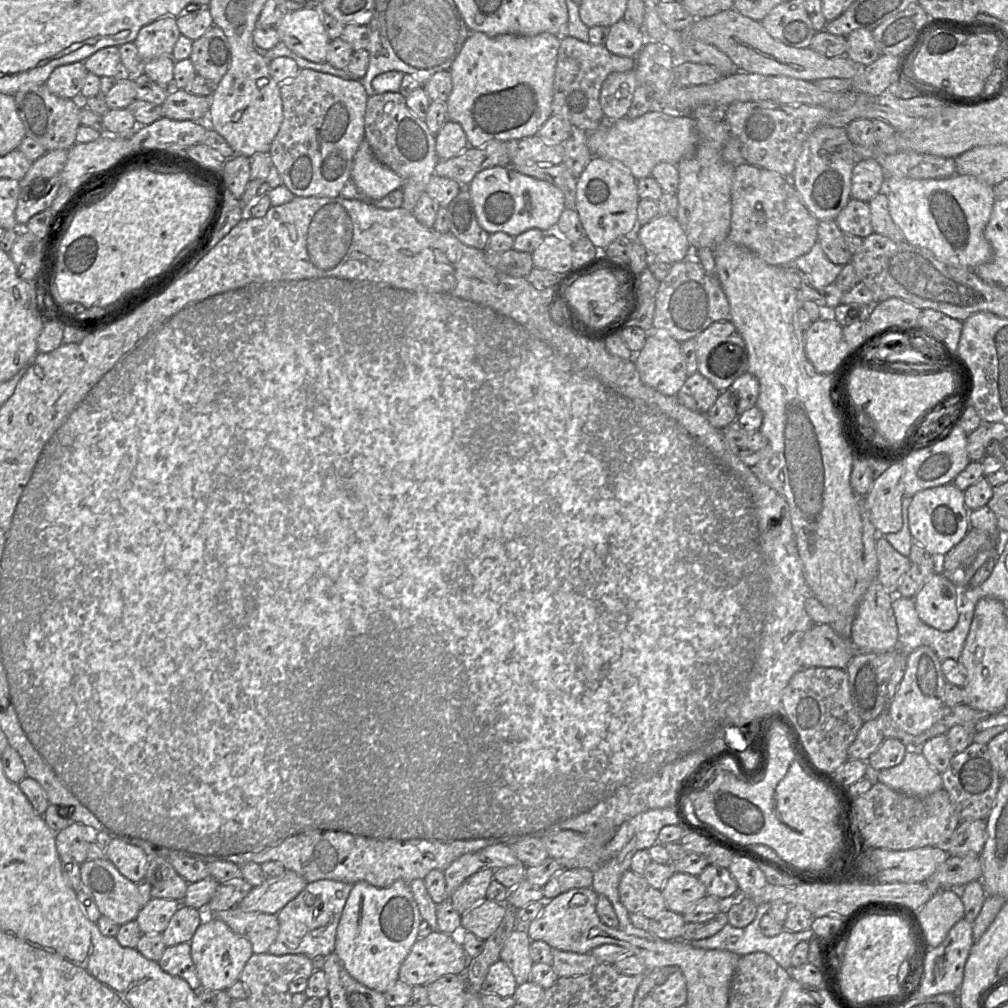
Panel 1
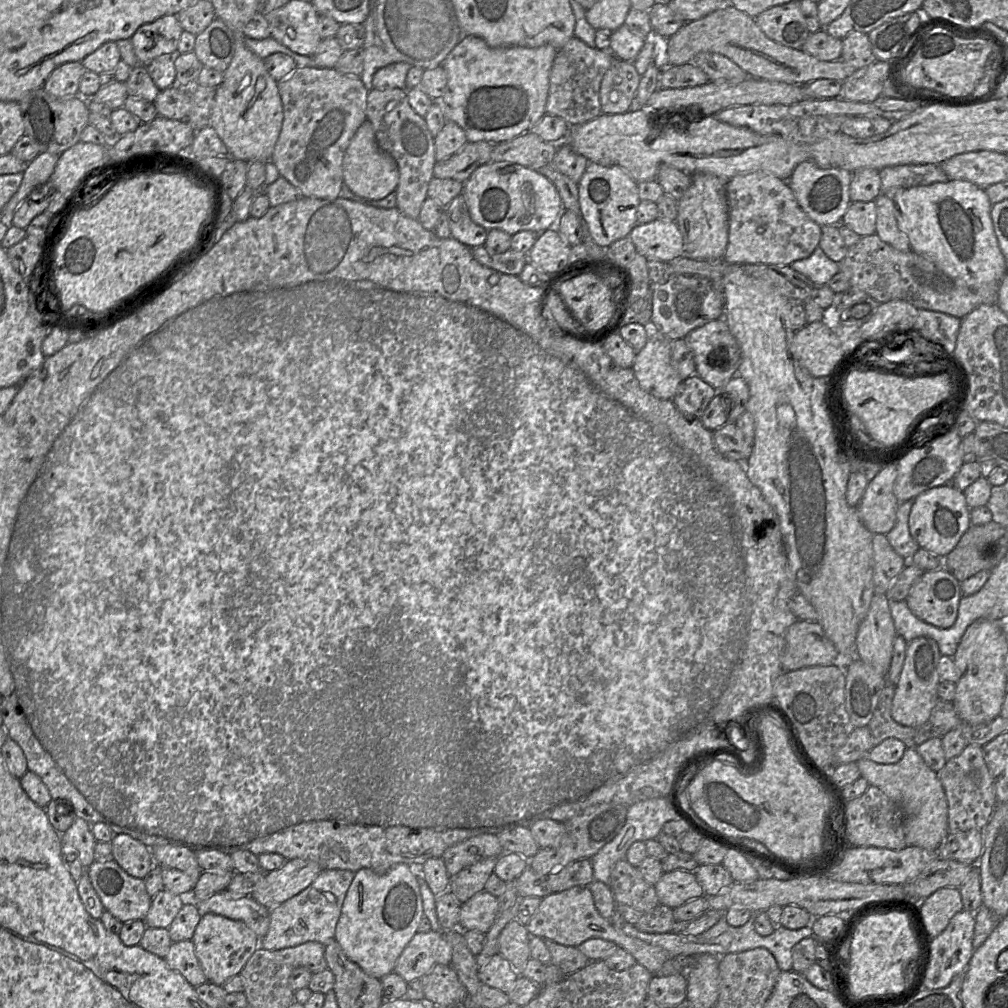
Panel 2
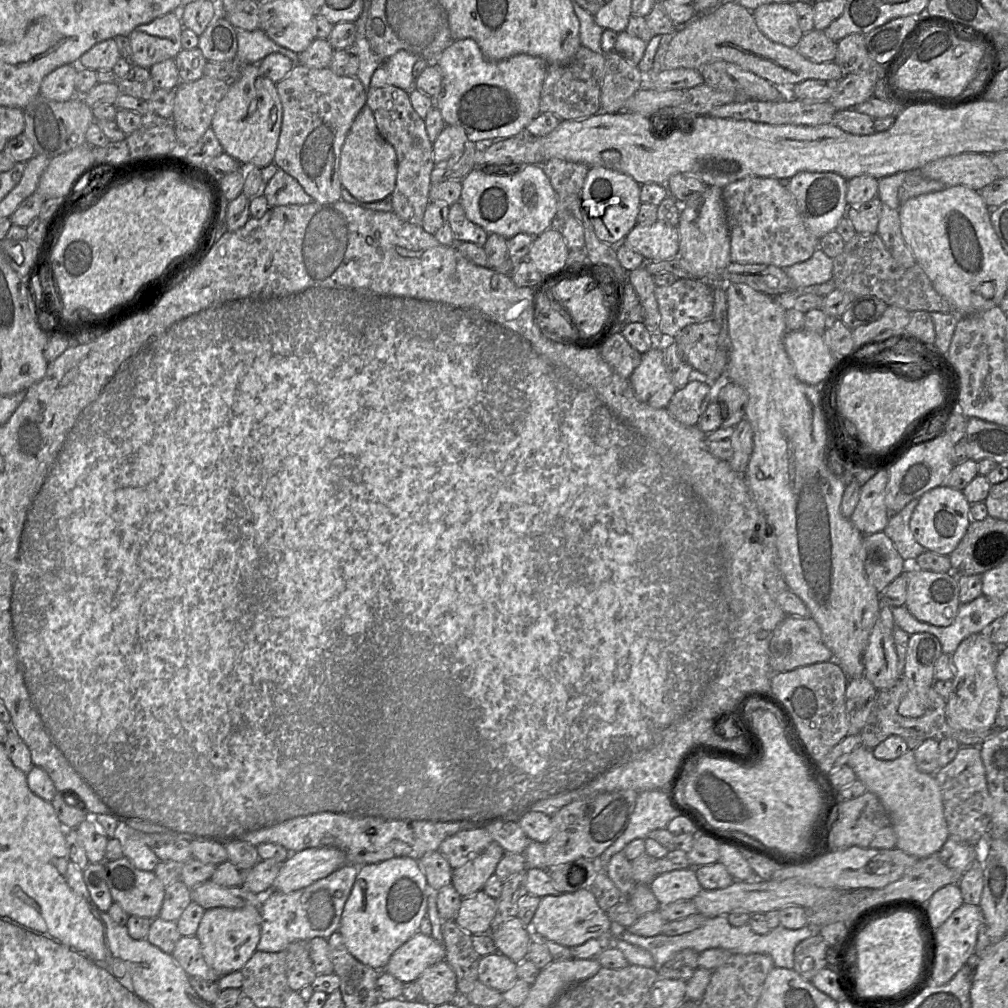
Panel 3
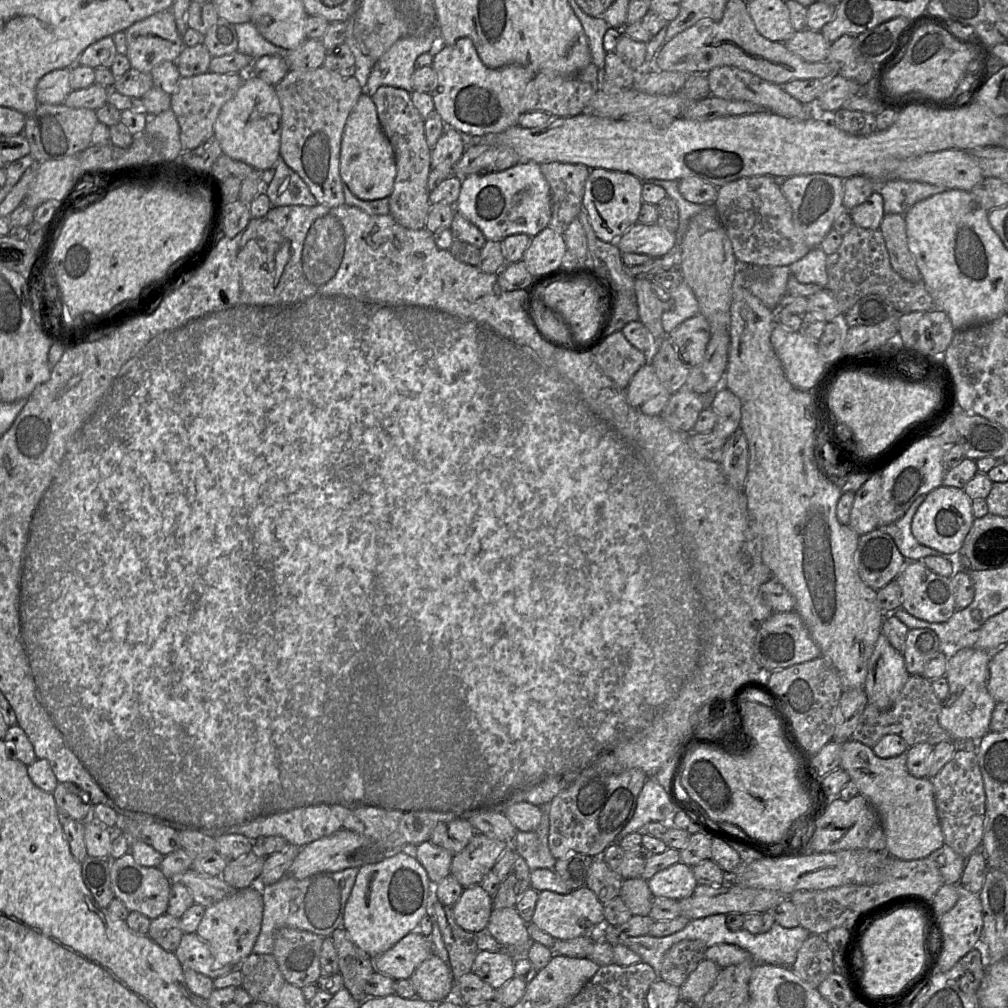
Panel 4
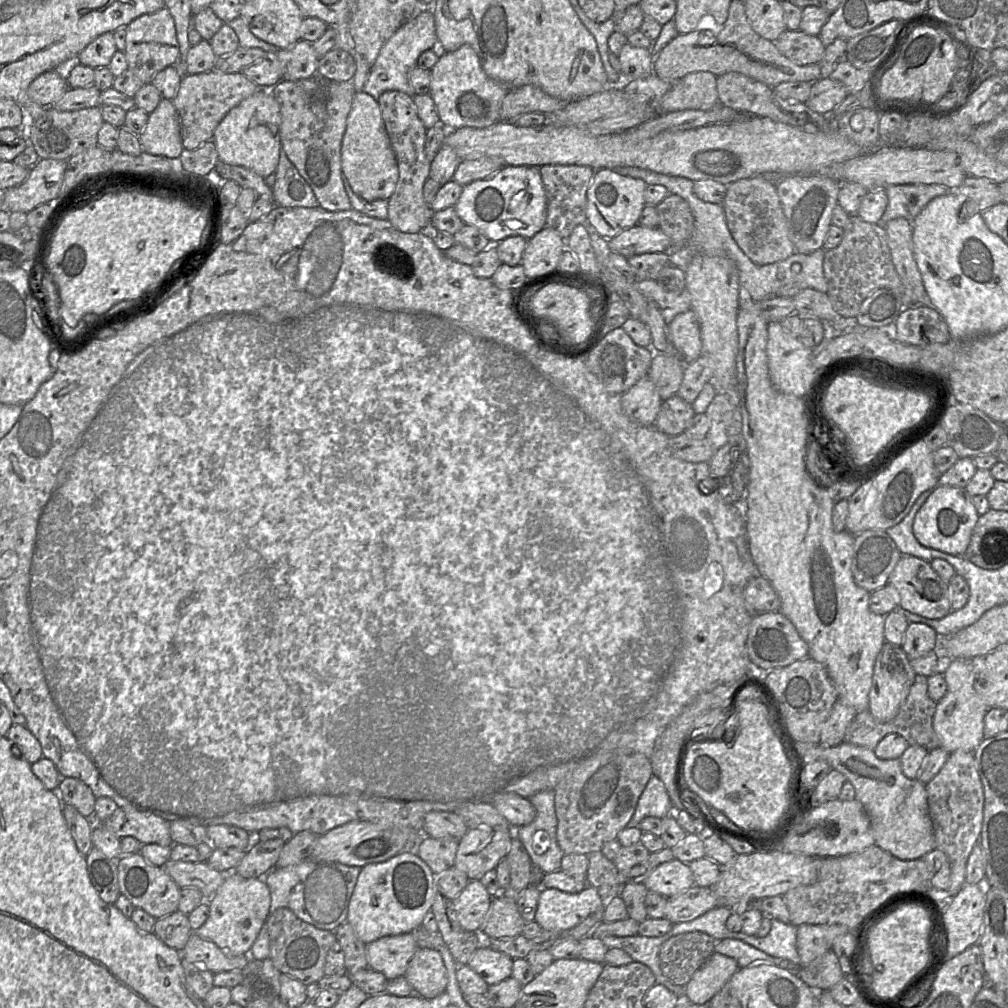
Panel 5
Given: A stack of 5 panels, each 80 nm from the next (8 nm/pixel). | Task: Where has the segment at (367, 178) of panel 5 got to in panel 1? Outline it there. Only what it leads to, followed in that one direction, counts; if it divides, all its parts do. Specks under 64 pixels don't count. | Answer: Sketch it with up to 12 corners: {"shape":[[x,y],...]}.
{"shape":[[366,139],[354,155],[351,180],[381,199],[404,184],[377,160]]}

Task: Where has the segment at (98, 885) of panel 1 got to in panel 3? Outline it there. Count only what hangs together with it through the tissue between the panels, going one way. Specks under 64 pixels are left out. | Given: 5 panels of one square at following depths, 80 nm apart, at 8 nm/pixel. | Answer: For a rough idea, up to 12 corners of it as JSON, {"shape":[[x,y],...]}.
{"shape":[[126,857],[106,862],[114,903],[154,919],[165,886]]}

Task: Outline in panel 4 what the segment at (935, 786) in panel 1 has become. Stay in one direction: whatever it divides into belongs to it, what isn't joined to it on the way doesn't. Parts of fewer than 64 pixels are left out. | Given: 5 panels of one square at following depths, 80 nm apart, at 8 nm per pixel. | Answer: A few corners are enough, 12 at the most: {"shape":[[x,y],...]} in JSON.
{"shape":[[852,739],[844,769],[876,810],[886,852],[944,845],[928,777],[907,753],[879,758]]}

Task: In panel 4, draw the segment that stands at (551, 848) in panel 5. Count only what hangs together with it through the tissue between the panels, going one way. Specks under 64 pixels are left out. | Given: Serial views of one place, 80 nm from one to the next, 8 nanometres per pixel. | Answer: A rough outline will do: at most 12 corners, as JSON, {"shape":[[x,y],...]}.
{"shape":[[549,815],[534,831],[517,831],[512,848],[530,870],[553,869]]}

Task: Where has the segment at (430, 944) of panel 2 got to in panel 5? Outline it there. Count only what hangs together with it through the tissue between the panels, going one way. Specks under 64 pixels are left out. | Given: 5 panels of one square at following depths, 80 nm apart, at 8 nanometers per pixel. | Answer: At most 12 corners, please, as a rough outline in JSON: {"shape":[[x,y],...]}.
{"shape":[[410,932],[366,944],[368,968],[404,976],[418,948]]}

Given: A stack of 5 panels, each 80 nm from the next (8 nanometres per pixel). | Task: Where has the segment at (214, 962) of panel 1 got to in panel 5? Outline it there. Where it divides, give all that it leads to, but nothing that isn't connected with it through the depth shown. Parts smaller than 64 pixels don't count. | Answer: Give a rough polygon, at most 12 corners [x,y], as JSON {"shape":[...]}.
{"shape":[[233,871],[192,931],[249,955],[270,914],[262,878]]}

